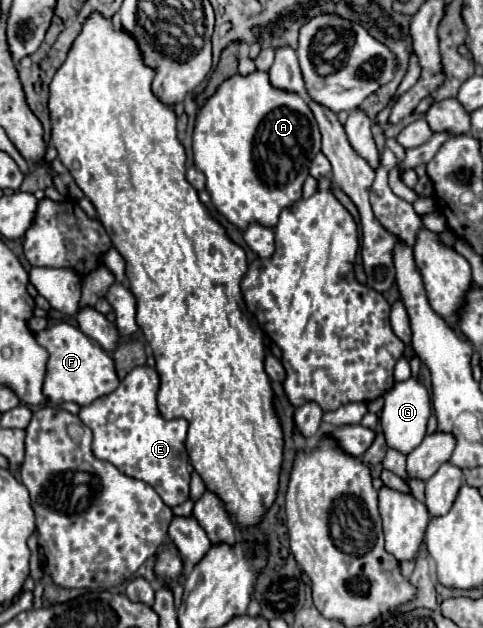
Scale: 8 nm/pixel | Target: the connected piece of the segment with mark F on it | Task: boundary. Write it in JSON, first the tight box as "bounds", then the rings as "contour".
{"bounds":[36,323,118,407],"contour":[[[58,323],[36,333],[36,339],[50,355],[46,363],[46,377],[44,377],[42,393],[52,405],[74,401],[80,407],[84,407],[100,397],[110,395],[118,387],[118,377],[114,371],[112,355],[108,355],[96,341],[86,337],[78,327],[72,327],[68,323]]]}

